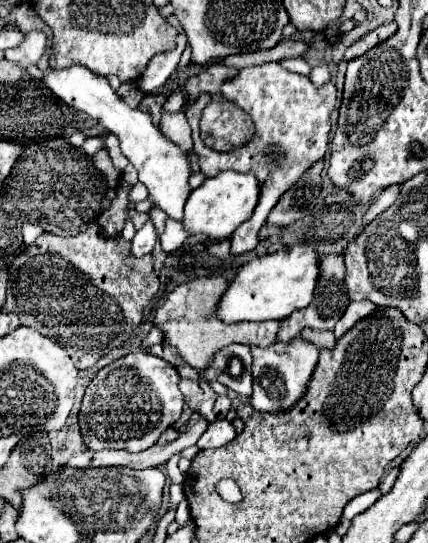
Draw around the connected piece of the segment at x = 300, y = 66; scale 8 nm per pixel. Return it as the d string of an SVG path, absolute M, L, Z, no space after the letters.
M284 59L284 61L280 61L280 65L282 65L286 71L300 73L300 75L310 75L310 65L308 65L304 59Z

